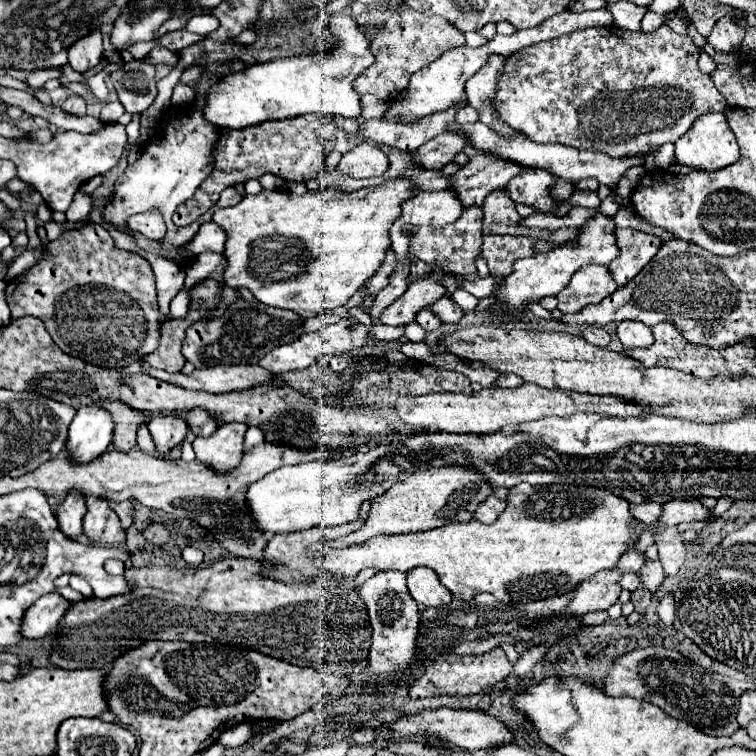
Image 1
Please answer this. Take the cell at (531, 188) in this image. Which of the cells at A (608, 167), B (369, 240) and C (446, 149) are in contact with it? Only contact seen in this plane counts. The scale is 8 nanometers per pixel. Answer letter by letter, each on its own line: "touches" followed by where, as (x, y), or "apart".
A: touches (543, 170)
B: apart
C: apart

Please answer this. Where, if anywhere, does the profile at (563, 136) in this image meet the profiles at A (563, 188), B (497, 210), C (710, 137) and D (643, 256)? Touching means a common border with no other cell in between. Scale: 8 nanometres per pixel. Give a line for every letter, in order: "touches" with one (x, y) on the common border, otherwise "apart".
A: apart
B: apart
C: touches (694, 122)
D: apart

